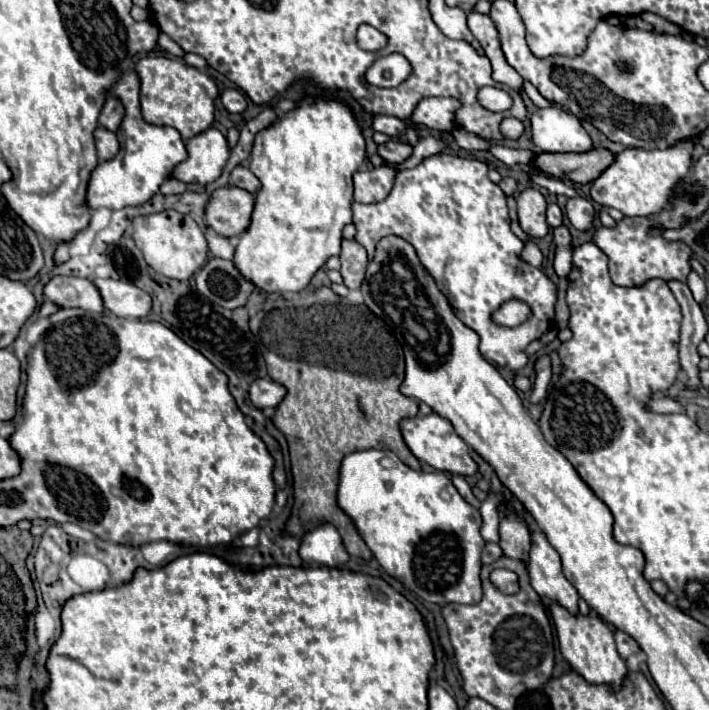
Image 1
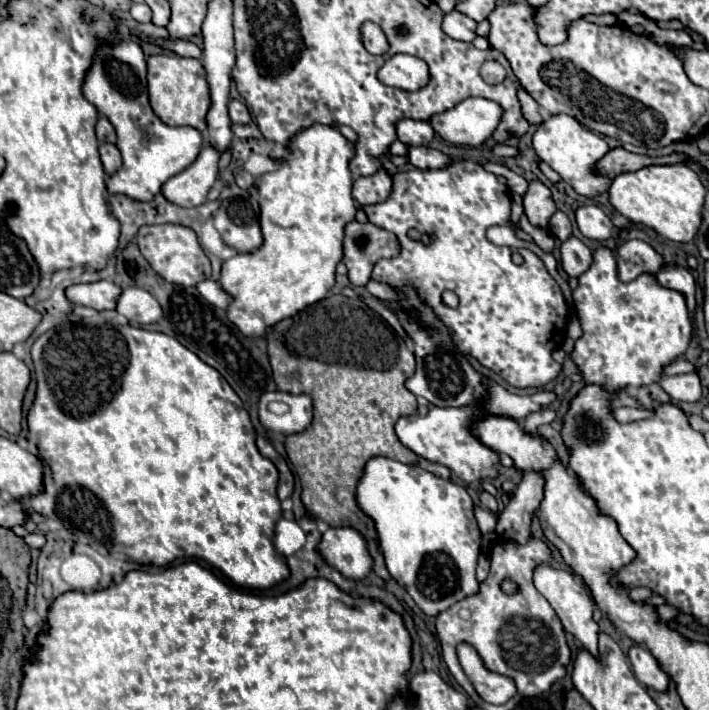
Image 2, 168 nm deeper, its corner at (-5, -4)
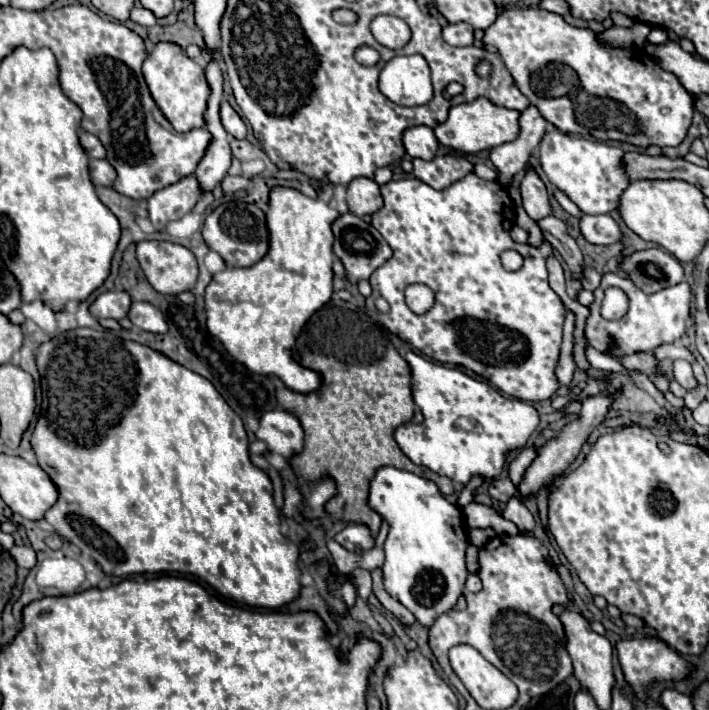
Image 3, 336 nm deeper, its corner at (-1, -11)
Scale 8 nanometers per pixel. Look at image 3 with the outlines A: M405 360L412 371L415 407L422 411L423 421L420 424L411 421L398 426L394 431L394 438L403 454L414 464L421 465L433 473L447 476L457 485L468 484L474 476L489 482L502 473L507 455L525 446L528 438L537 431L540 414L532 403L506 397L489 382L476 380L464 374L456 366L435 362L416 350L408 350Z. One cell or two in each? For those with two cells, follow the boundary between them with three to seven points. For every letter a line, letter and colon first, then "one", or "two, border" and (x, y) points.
A: one

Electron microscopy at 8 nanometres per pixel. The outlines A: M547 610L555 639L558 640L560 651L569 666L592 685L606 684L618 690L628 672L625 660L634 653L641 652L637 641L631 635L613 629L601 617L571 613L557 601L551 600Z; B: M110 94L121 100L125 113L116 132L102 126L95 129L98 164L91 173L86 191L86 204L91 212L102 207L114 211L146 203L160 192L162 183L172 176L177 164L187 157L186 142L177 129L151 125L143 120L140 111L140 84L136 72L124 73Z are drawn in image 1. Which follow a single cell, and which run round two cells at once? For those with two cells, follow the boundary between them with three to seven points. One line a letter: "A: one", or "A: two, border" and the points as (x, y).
A: two, border (614, 629), (613, 637), (616, 651), (624, 660)
B: two, border (116, 132), (119, 144), (118, 150), (109, 159), (98, 162)

